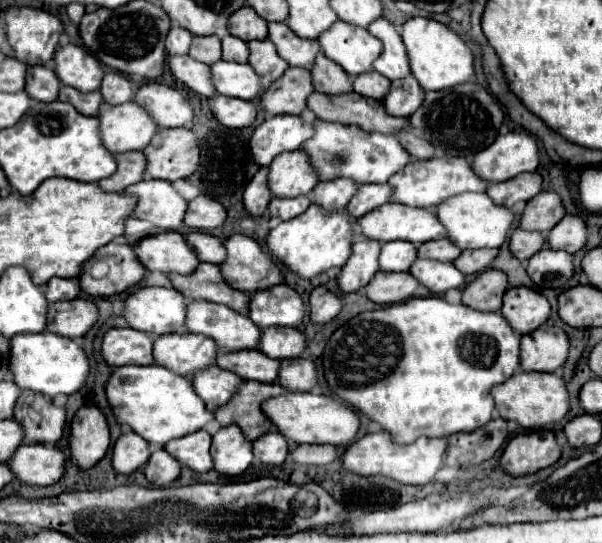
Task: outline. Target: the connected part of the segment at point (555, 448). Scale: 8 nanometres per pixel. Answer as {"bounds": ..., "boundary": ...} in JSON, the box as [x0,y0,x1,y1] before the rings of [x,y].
{"bounds":[501,430,563,476],"boundary":[[[535,430],[519,434],[509,440],[501,456],[501,466],[511,476],[533,474],[541,468],[555,464],[563,454],[563,448],[549,430]]]}

